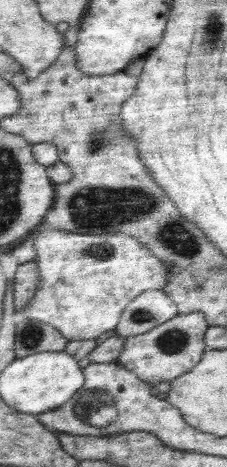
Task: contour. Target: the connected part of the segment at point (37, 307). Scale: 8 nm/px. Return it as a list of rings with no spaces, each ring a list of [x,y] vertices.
[[[41,224],[32,235],[36,247],[34,260],[38,264],[41,277],[38,282],[39,290],[18,312],[18,316],[50,324],[70,341],[98,338],[103,332],[114,330],[124,308],[128,307],[136,296],[146,290],[163,291],[169,284],[171,267],[156,255],[152,255],[138,237],[124,230],[114,234],[76,234]]]

